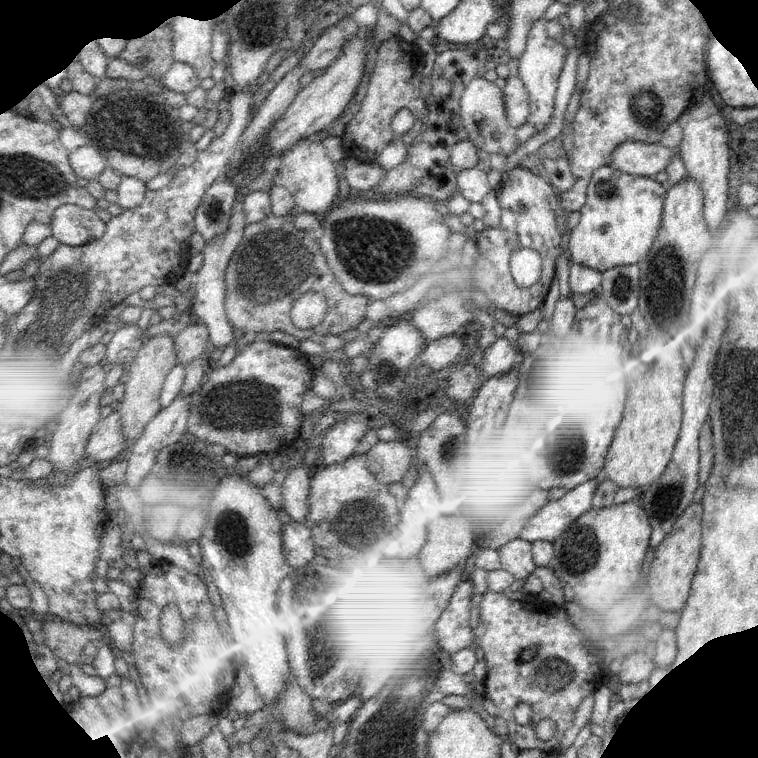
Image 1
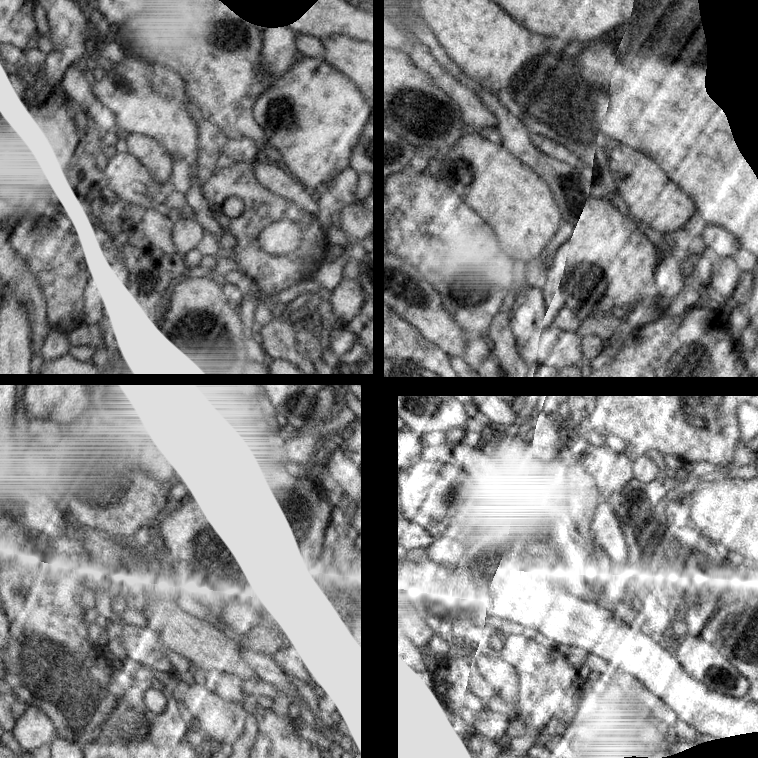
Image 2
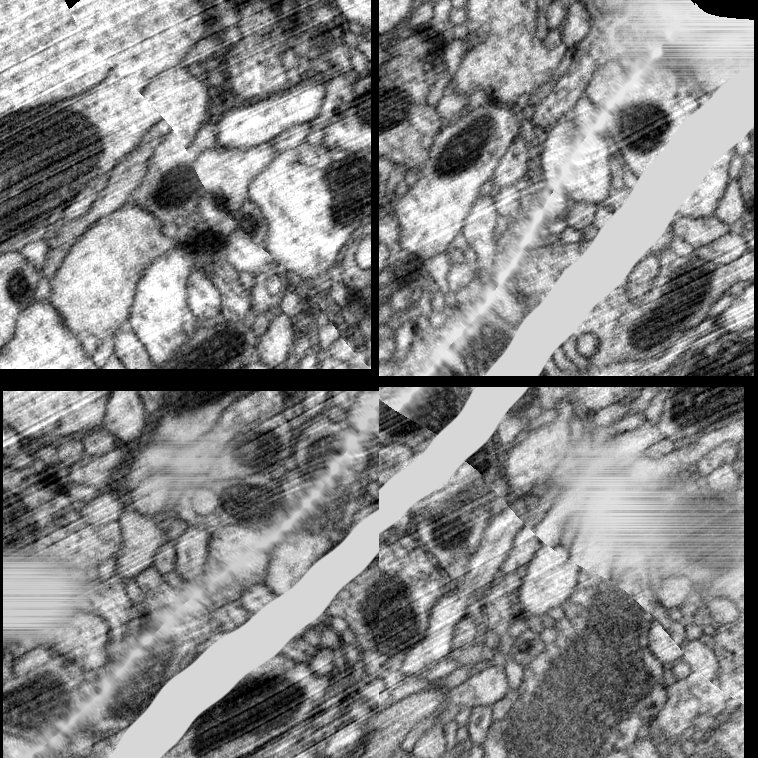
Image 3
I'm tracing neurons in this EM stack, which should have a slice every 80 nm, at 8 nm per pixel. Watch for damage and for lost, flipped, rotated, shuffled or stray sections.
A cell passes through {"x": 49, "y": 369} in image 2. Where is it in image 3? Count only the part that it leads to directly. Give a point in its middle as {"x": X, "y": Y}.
{"x": 534, "y": 459}

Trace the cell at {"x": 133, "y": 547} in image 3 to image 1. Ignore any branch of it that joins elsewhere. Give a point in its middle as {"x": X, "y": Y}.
{"x": 452, "y": 541}

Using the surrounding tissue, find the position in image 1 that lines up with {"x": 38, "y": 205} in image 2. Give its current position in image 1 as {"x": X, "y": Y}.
{"x": 425, "y": 49}

